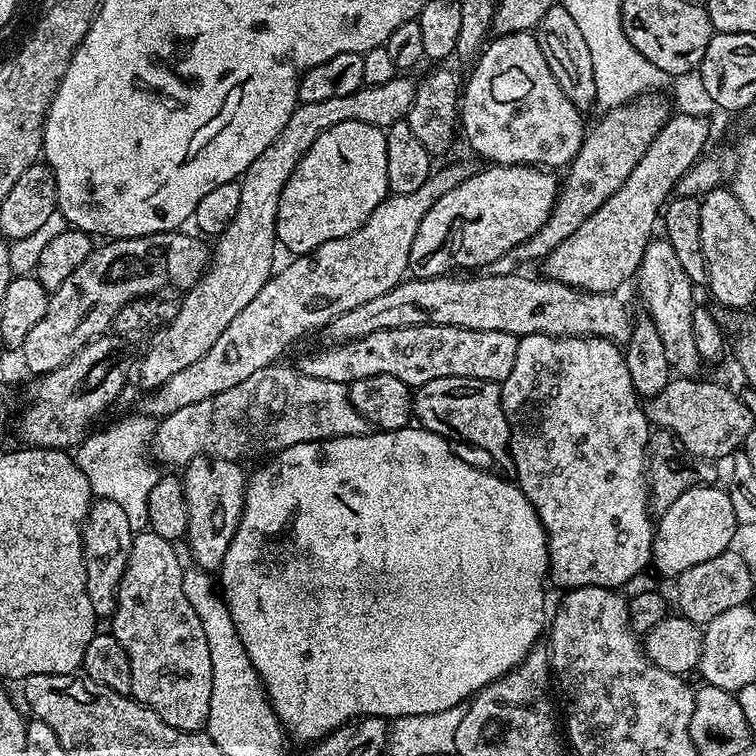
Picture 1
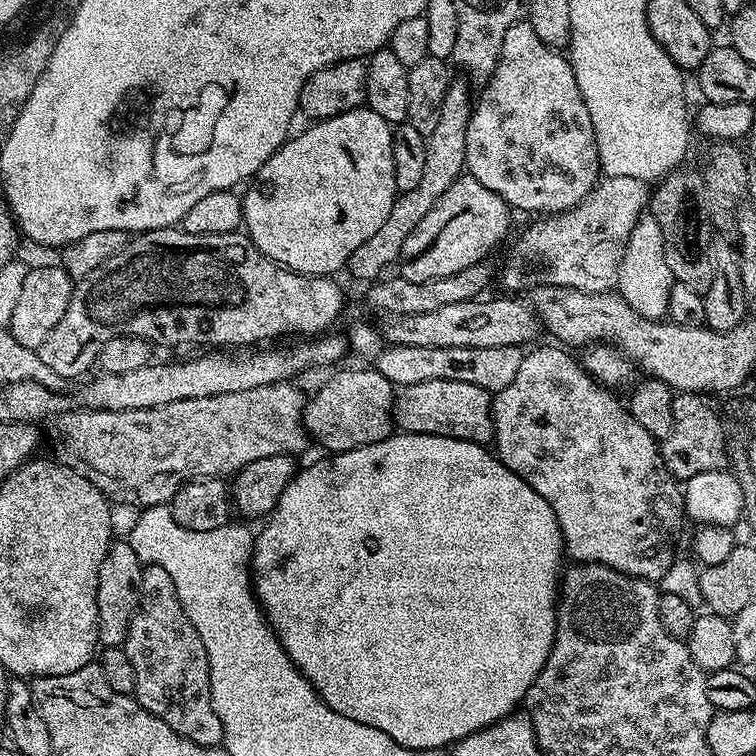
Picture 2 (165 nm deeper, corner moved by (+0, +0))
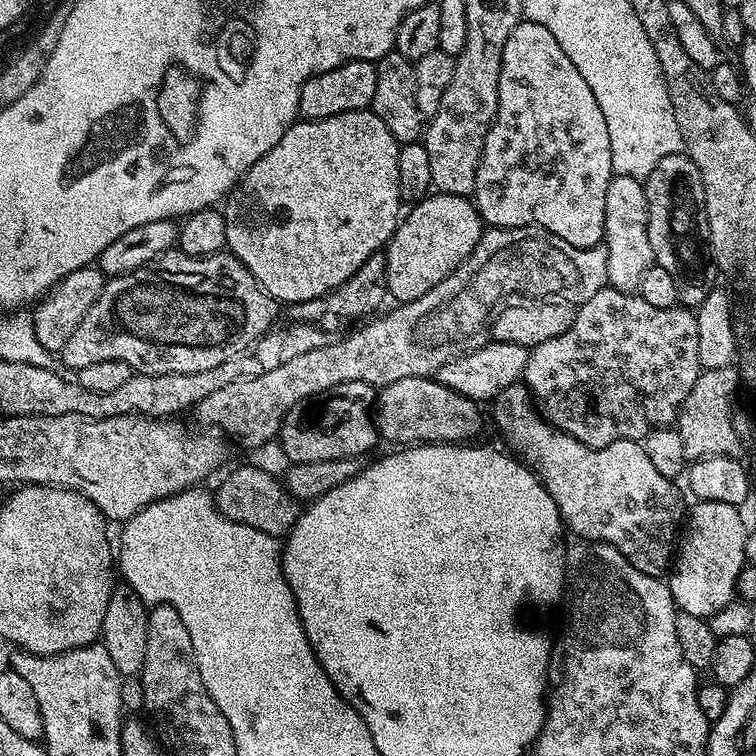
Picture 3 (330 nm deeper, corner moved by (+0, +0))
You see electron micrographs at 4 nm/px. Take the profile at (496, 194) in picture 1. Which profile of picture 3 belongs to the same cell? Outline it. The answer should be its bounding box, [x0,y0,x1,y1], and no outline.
[384,192,482,302]

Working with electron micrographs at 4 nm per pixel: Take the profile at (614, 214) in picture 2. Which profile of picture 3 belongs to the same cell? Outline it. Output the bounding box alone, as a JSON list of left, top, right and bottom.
[194,227,607,448]

